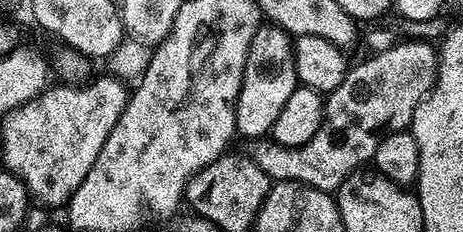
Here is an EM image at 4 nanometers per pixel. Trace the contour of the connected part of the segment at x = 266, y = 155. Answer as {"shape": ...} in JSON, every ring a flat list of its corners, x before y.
{"shape":[[410,40,407,44,395,42,388,50,367,57,367,60,360,61,355,68,353,65,347,71,344,82,340,82,340,86,336,86,336,90,332,90,325,97,320,130,316,130,316,134,312,134,312,138,304,142,304,146,286,148,272,138,258,138,251,143,254,145,248,149,250,159,256,162,256,166,260,166,260,170,264,170,264,174,270,176,271,181,291,180,312,186,321,192,337,193,338,187,353,172,373,161,376,146,380,146,384,137,409,129,416,106,433,87,437,76,438,53,435,45,425,44,422,40]]}

